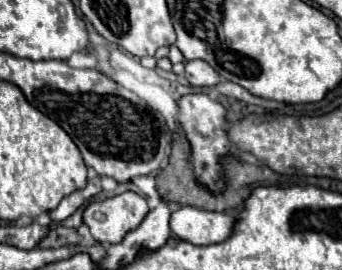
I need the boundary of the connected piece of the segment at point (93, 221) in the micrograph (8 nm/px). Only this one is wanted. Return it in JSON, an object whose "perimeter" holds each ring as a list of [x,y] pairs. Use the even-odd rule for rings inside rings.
{"perimeter":[[[127,191],[111,199],[91,203],[83,211],[83,223],[99,243],[113,245],[123,241],[129,231],[137,229],[147,213],[149,205],[145,197]]]}

